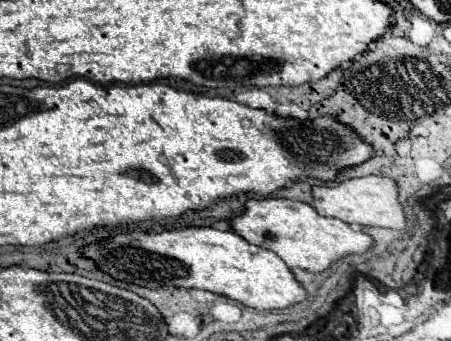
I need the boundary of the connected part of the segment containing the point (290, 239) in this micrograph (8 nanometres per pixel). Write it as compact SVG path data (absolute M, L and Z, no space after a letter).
M285 198L247 200L245 214L229 222L233 230L247 242L275 252L289 268L303 268L309 272L329 270L335 260L349 254L363 254L373 246L373 238L363 230L355 230L351 224L339 218L321 216L311 204Z

